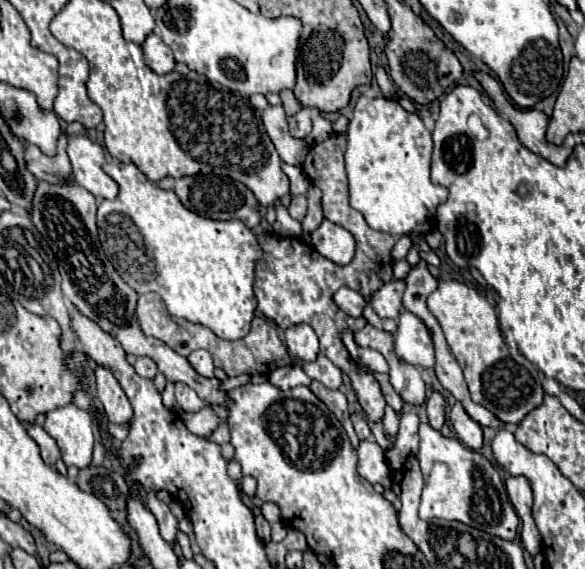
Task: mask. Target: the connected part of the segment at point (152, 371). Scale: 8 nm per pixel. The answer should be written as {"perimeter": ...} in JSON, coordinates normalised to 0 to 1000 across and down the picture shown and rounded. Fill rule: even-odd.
{"perimeter":[[[236,627],[236,634],[229,638],[229,649],[239,663],[250,663],[250,666],[263,666],[263,659],[270,656],[270,645],[256,627]]]}

